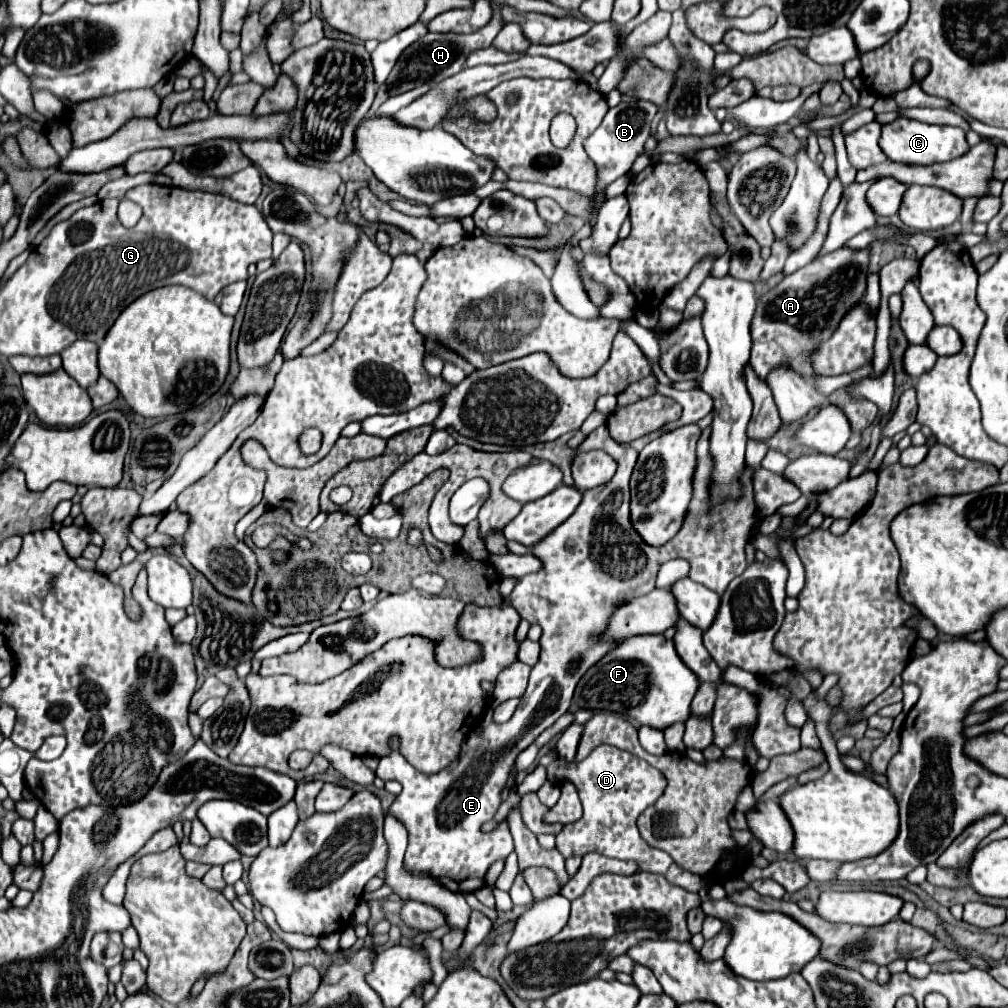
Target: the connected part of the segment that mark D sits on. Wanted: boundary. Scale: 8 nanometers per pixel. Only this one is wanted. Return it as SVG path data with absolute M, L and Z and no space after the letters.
M598 745L584 761L576 765L566 763L564 759L558 759L552 765L548 765L550 781L562 781L564 777L576 785L584 807L582 819L564 825L562 831L556 835L556 849L564 857L582 857L590 851L596 851L614 859L632 859L640 865L642 871L660 873L668 879L668 883L680 885L682 889L688 889L692 893L700 891L702 881L698 875L680 869L676 863L670 863L664 869L664 859L668 855L656 847L648 847L648 843L638 833L638 815L652 803L656 803L656 799L666 787L666 779L658 769L654 769L644 759L638 759L628 751L620 751L610 745Z

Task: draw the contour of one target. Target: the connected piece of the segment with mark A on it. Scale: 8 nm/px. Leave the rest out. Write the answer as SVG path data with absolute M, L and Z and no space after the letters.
M838 249L834 253L826 253L826 257L816 257L802 269L786 275L774 289L766 291L758 299L758 307L752 319L752 357L750 365L758 373L758 377L766 377L770 369L774 369L780 363L790 363L798 373L804 377L812 375L812 369L808 363L804 363L806 355L812 351L812 347L818 341L824 341L830 337L830 333L836 329L840 317L856 305L864 291L866 291L866 275L868 275L868 251L852 251L852 249Z

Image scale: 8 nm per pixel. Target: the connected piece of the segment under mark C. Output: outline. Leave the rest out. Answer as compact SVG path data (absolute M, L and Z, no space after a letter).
M896 119L888 125L882 125L880 147L890 161L904 161L904 165L934 165L956 159L964 155L970 145L966 141L966 133L960 127L950 125L930 125L912 119Z

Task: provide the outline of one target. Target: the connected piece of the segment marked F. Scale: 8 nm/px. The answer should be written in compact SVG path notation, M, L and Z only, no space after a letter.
M638 635L626 639L588 669L574 691L574 705L580 709L620 713L640 725L664 731L670 725L688 721L688 715L692 715L692 697L698 689L700 679L680 661L670 639L664 635Z

